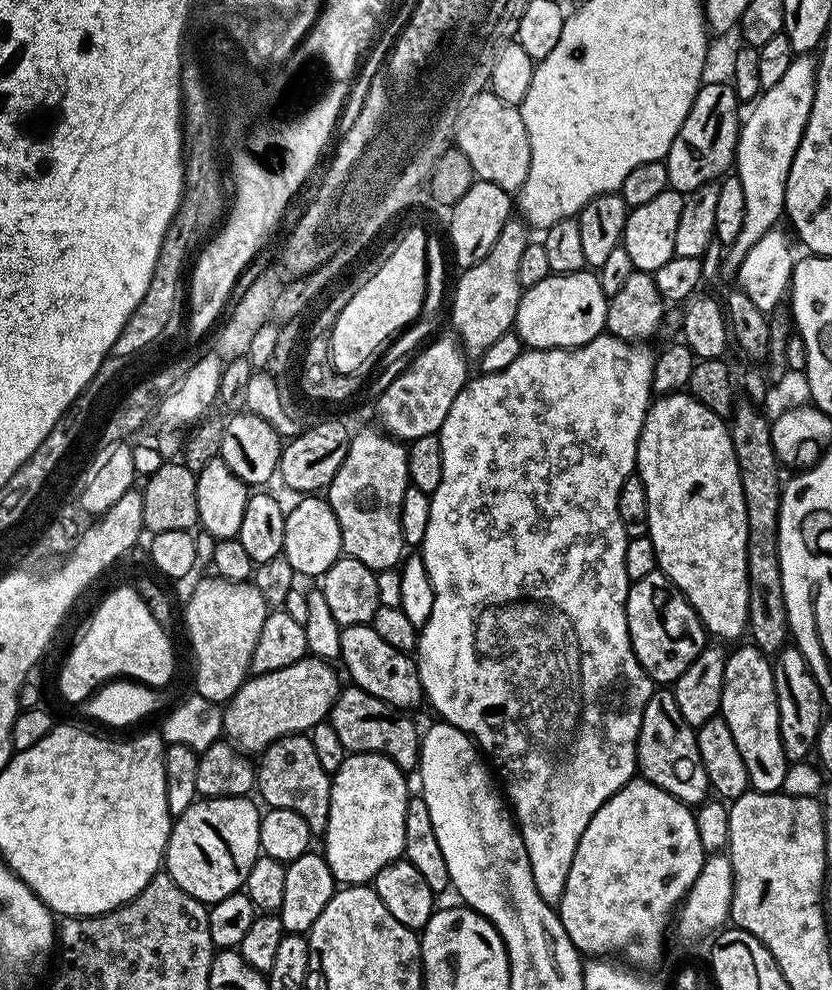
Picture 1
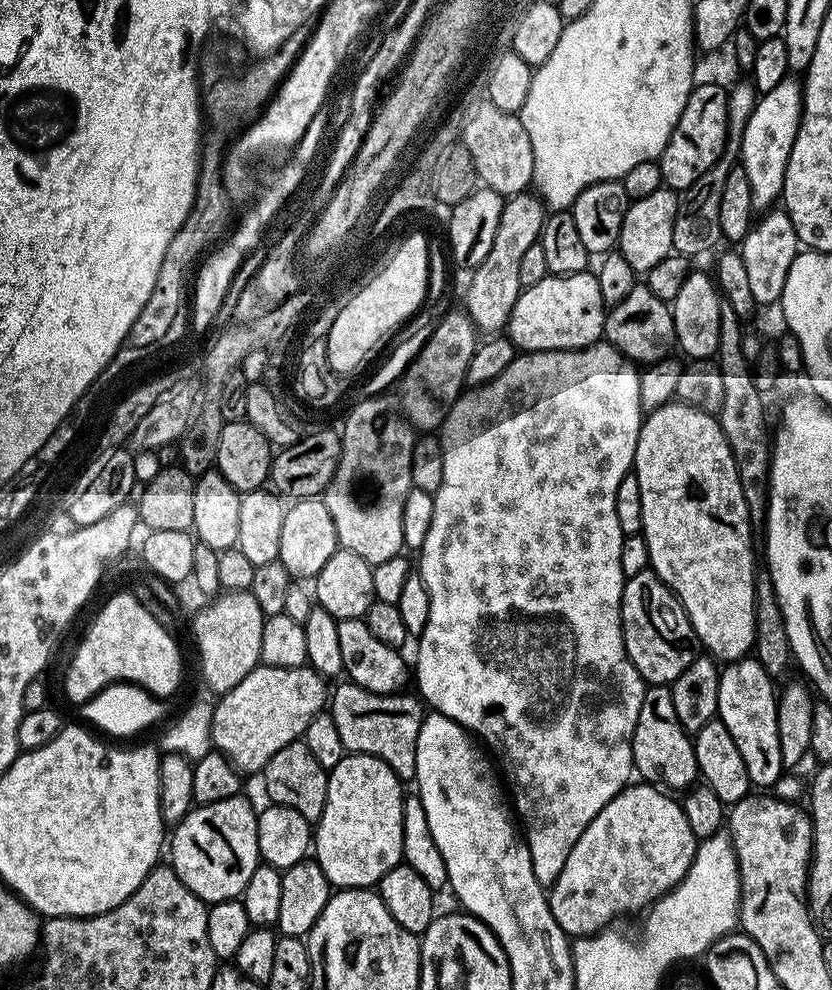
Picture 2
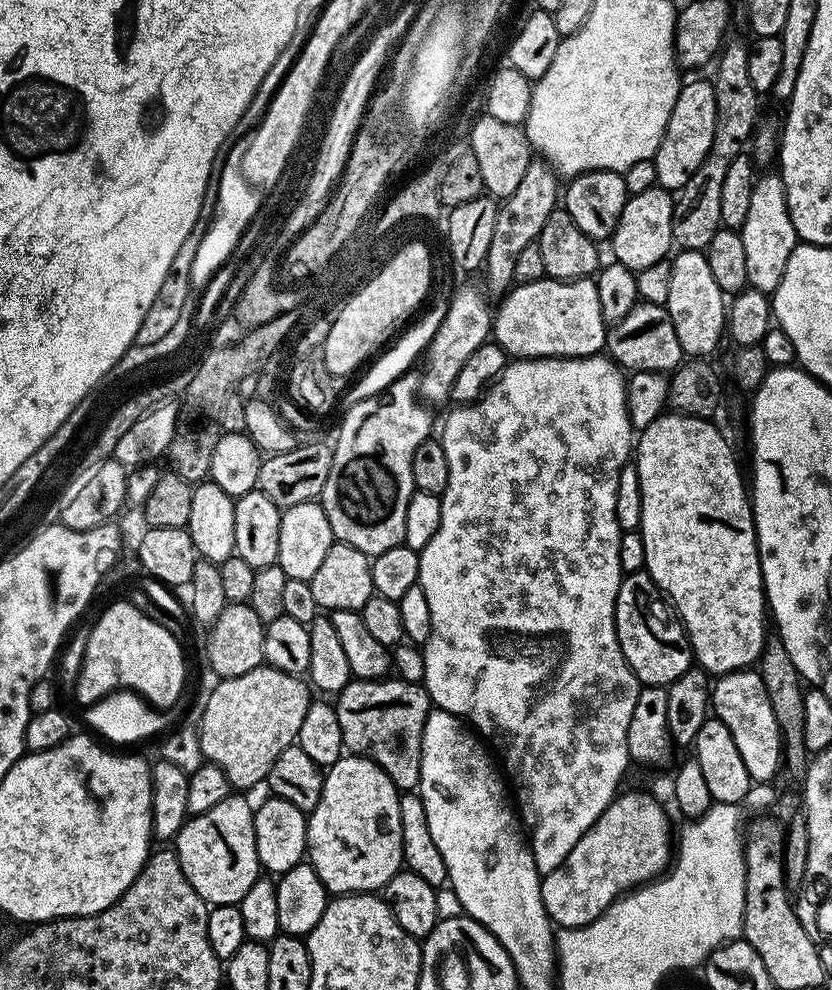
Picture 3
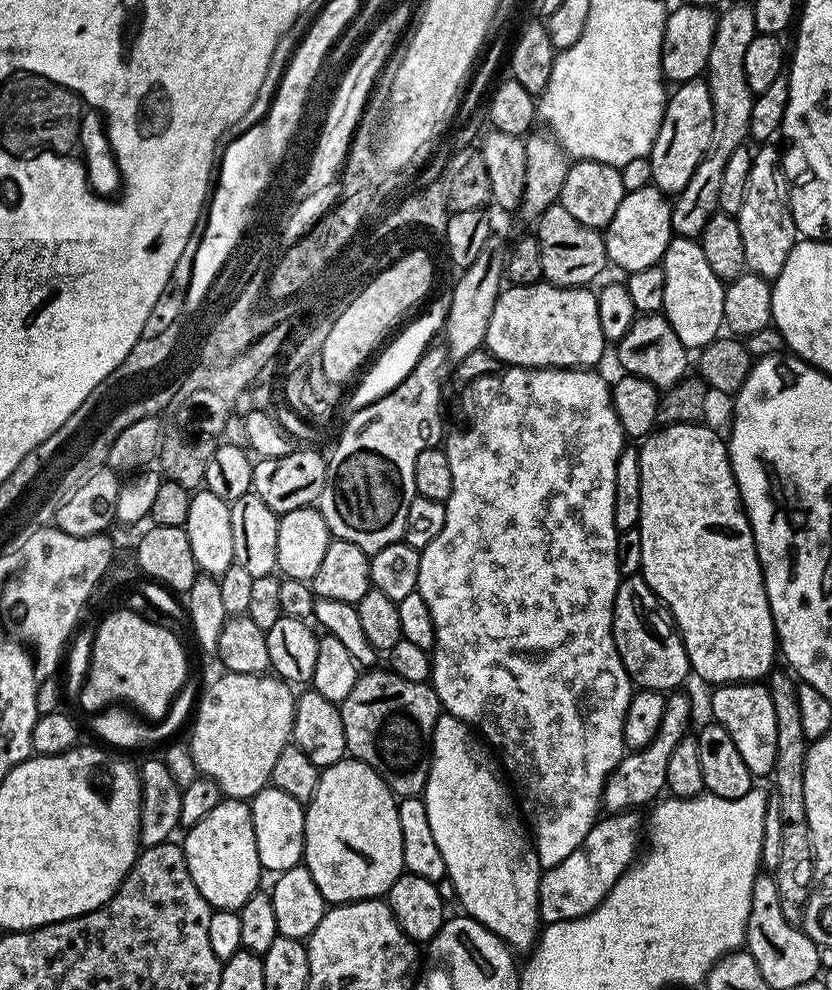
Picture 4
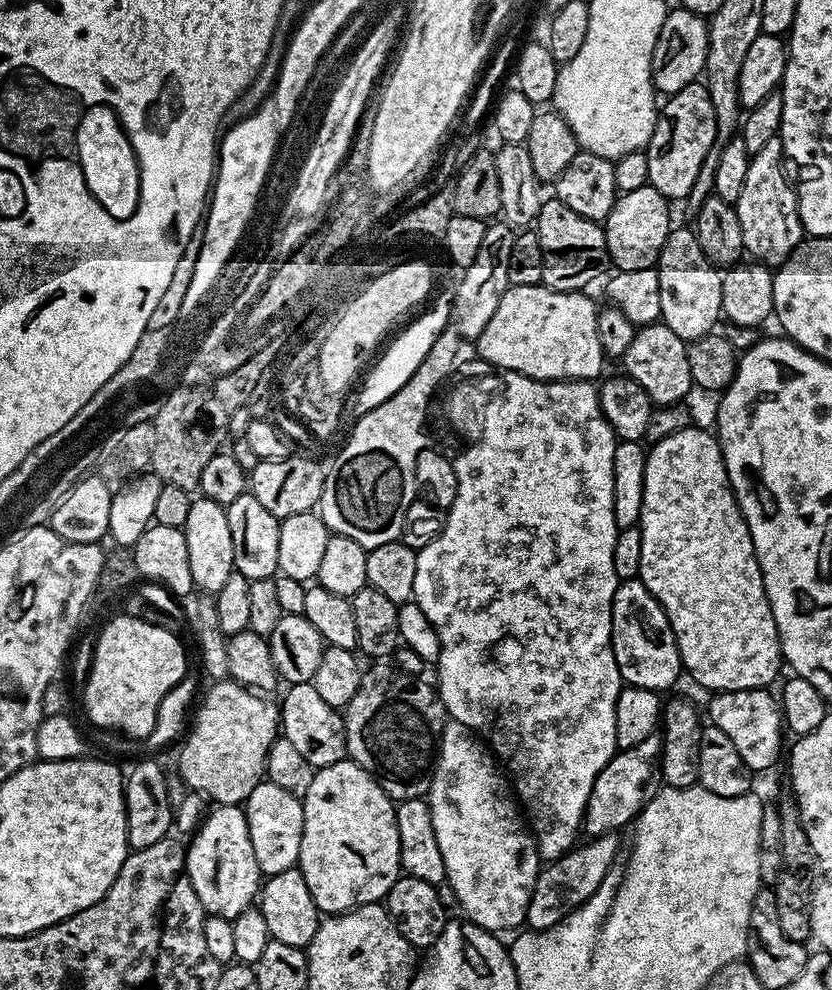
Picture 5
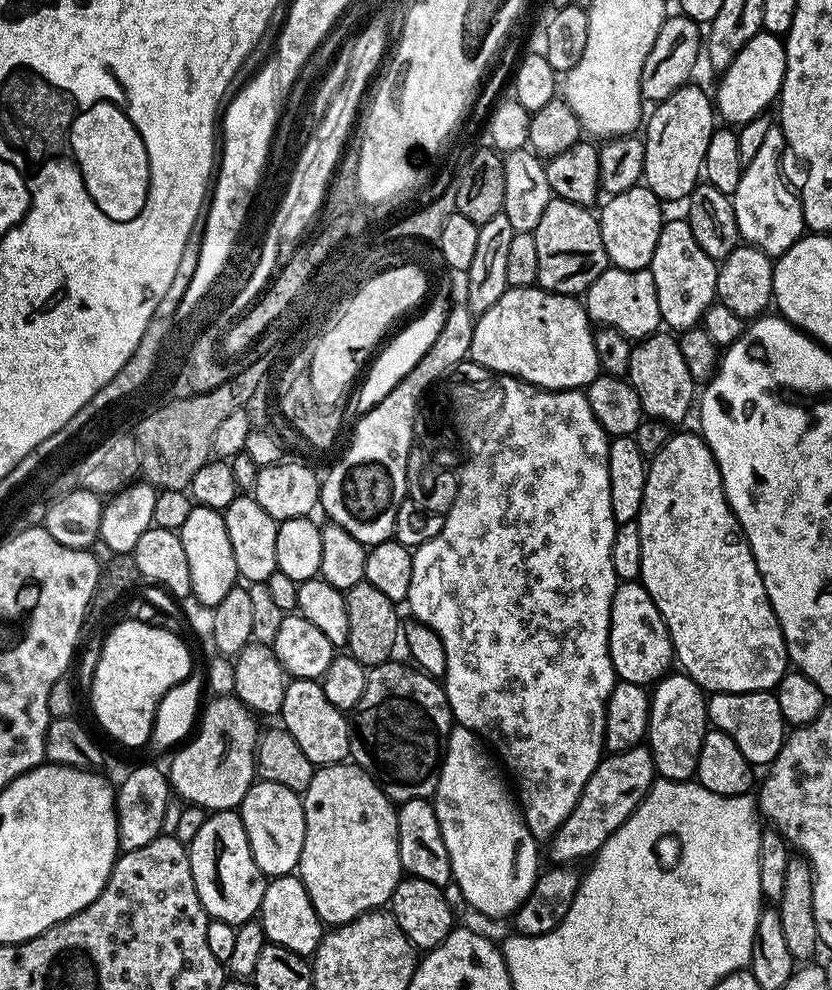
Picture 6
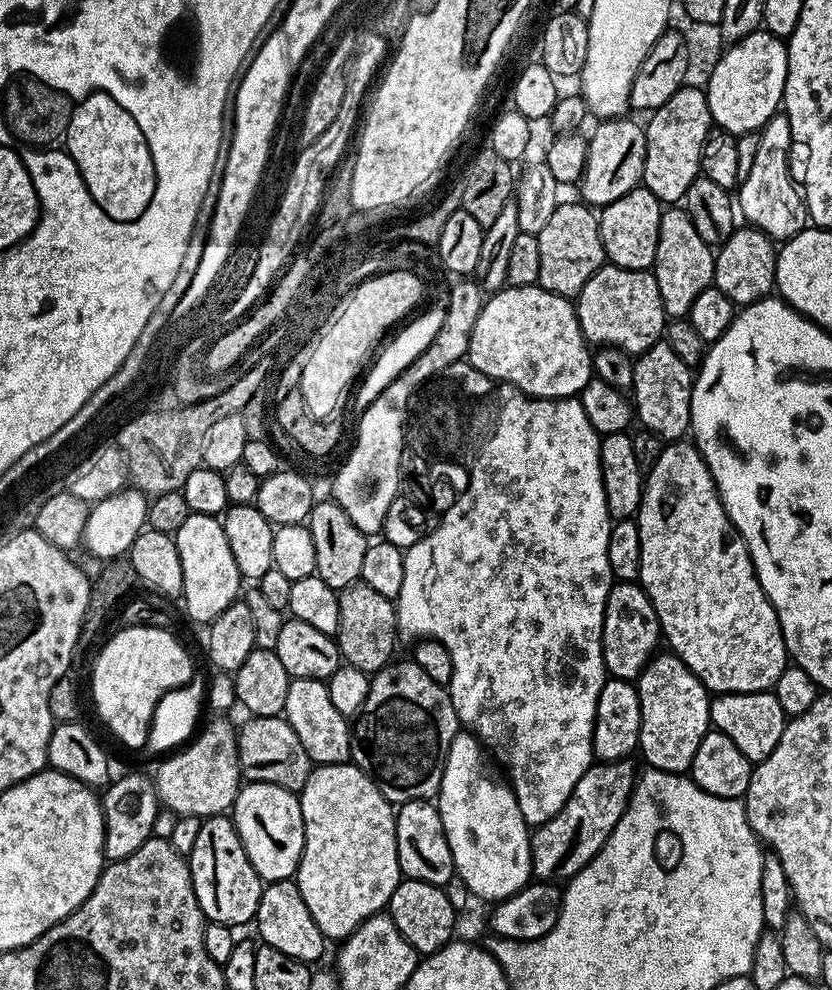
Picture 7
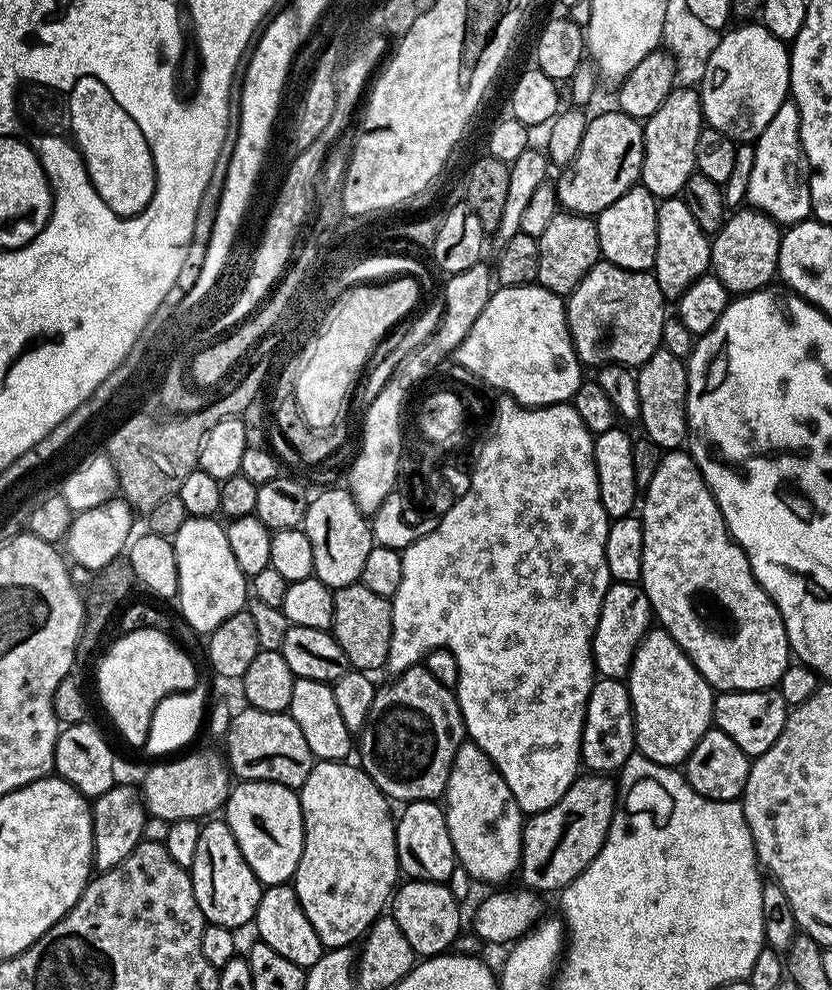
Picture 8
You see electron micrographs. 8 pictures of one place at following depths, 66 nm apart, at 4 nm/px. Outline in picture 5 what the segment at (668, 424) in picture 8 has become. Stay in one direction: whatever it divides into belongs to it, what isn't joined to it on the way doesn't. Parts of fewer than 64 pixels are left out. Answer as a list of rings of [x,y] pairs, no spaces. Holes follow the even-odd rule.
[[[663,322],[646,324],[637,327],[634,342],[630,342],[630,347],[626,349],[622,358],[623,371],[630,378],[634,378],[634,382],[638,382],[638,386],[642,386],[646,394],[650,394],[653,405],[679,404],[685,399],[683,396],[694,388],[690,378],[687,350],[686,341],[678,338],[678,335],[670,330],[670,326]]]

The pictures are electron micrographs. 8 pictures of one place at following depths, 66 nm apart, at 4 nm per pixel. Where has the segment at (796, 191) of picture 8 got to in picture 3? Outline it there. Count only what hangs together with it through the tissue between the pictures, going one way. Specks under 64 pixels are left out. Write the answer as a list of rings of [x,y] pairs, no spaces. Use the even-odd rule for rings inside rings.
[[[772,170],[765,176],[763,173],[757,179],[756,189],[750,198],[746,222],[738,231],[742,246],[746,249],[746,274],[749,285],[765,294],[775,292],[778,282],[782,282],[782,274],[786,274],[786,262],[790,262],[790,254],[798,243],[779,171]]]

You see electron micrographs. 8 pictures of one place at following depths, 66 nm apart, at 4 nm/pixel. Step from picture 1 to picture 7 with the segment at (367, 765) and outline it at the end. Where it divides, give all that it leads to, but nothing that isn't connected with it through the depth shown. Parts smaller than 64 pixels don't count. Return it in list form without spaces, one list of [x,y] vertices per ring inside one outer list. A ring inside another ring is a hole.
[[[354,763],[346,764],[321,764],[313,767],[308,776],[306,786],[298,793],[300,809],[302,810],[302,822],[304,823],[304,849],[300,855],[300,864],[296,868],[295,881],[298,890],[302,894],[302,902],[306,902],[306,910],[310,910],[310,918],[318,922],[318,930],[329,941],[342,942],[352,933],[363,920],[371,916],[383,913],[388,906],[388,899],[394,894],[394,890],[400,884],[402,873],[398,866],[398,846],[396,845],[396,814],[392,801],[388,800],[378,790],[376,783],[362,769]]]

